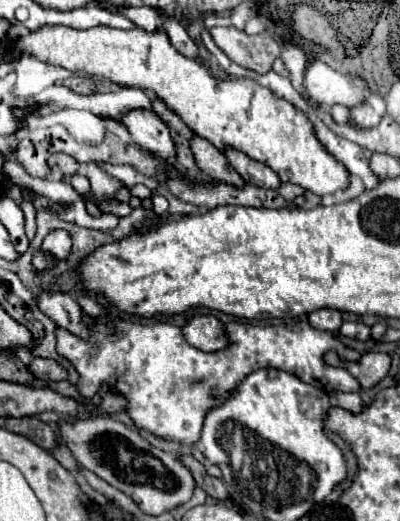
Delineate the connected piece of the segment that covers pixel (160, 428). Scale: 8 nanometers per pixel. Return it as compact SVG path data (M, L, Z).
M86 316L86 320L90 320L88 342L72 336L64 328L56 328L58 354L76 366L80 374L80 394L90 398L98 392L100 384L106 382L114 392L126 396L126 412L138 428L148 428L156 436L172 438L182 444L196 442L206 412L214 408L214 404L222 404L228 392L238 386L238 380L244 380L258 368L286 370L324 392L360 392L360 382L348 370L332 368L324 362L328 350L336 350L344 360L358 360L360 352L344 346L332 332L318 332L306 318L270 326L230 322L226 324L230 346L218 352L202 352L190 346L178 326L164 322L144 326L116 318L116 330L110 330L102 320L90 316Z

